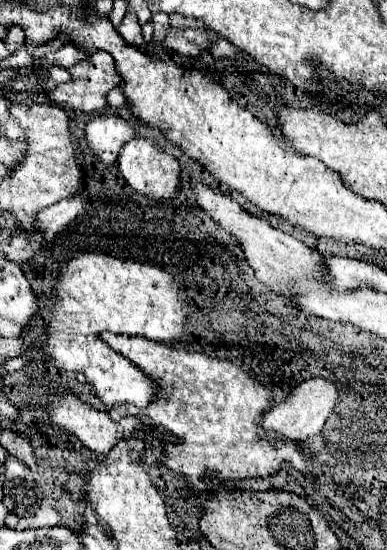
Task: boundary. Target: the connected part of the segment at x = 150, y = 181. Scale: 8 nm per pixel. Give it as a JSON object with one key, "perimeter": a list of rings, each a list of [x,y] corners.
{"perimeter":[[[136,135],[132,141],[128,141],[118,155],[118,169],[122,173],[122,177],[126,179],[126,183],[136,191],[142,193],[150,199],[156,201],[170,201],[176,195],[176,187],[178,187],[178,177],[180,177],[180,167],[178,161],[174,157],[170,157],[168,153],[160,151],[154,143],[150,143],[148,139]]]}

